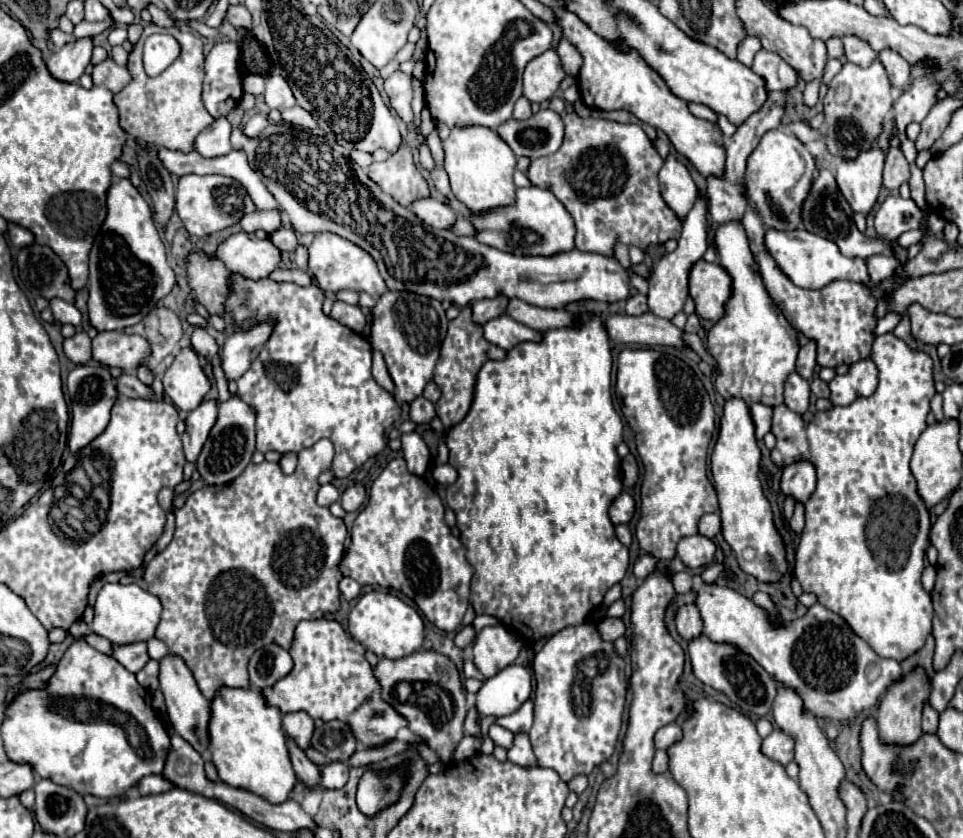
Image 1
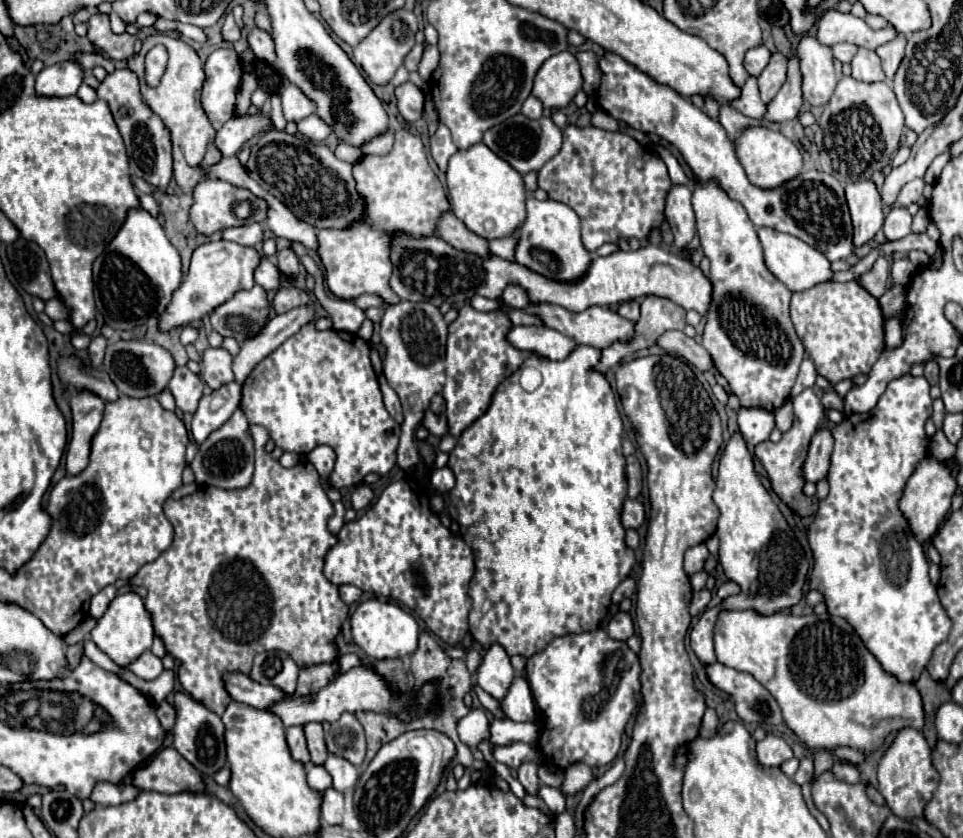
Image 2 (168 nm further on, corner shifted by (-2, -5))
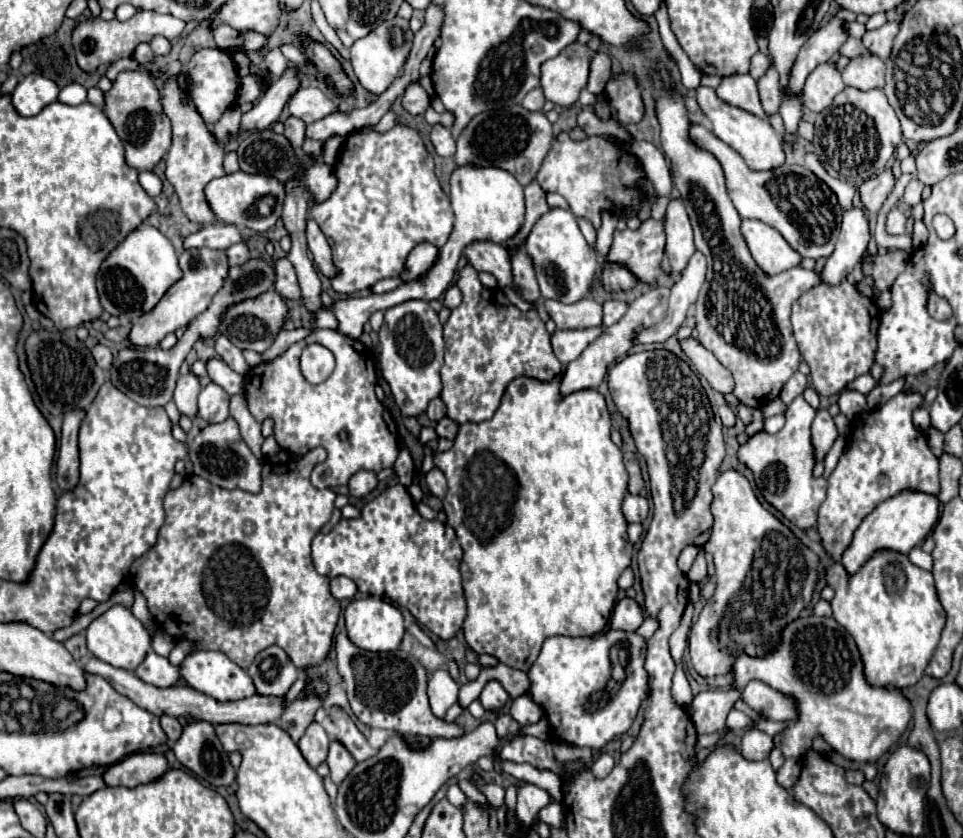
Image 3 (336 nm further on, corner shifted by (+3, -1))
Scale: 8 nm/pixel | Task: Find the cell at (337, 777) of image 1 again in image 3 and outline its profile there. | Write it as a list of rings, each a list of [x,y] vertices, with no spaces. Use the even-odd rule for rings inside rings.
[[[330,741],[330,753],[326,759],[328,767],[330,767],[330,777],[336,785],[340,785],[340,781],[344,781],[344,777],[354,769],[356,761],[350,755],[350,751],[340,743],[340,741]]]

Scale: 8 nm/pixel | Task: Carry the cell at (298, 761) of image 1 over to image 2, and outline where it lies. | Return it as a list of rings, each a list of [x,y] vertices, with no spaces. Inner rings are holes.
[[[289,727],[285,735],[287,735],[289,749],[291,749],[291,757],[293,757],[295,761],[307,765],[307,763],[309,763],[309,751],[307,751],[303,727]]]

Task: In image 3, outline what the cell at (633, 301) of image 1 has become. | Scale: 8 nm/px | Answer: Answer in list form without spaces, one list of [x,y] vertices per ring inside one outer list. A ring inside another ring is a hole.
[[[606,301],[602,305],[602,327],[610,327],[622,319],[628,305],[622,301]]]

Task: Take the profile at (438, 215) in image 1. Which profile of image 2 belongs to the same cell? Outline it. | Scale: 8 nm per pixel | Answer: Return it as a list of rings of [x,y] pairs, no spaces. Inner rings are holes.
[[[445,211],[439,217],[439,221],[437,221],[437,235],[441,239],[445,239],[447,243],[451,243],[455,249],[477,253],[481,257],[485,257],[489,253],[487,239],[483,239],[483,237],[475,235],[473,231],[469,231],[451,211]]]

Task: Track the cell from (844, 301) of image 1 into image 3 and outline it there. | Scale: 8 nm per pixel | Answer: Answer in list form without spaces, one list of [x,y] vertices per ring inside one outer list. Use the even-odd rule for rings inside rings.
[[[842,281],[840,285],[816,285],[808,293],[804,293],[792,307],[792,327],[794,337],[798,343],[798,349],[804,357],[804,361],[810,367],[810,377],[814,383],[814,389],[820,395],[838,395],[846,389],[850,381],[870,371],[874,363],[876,353],[876,333],[878,333],[878,307],[872,305],[868,297],[864,297],[854,285],[848,281]]]

